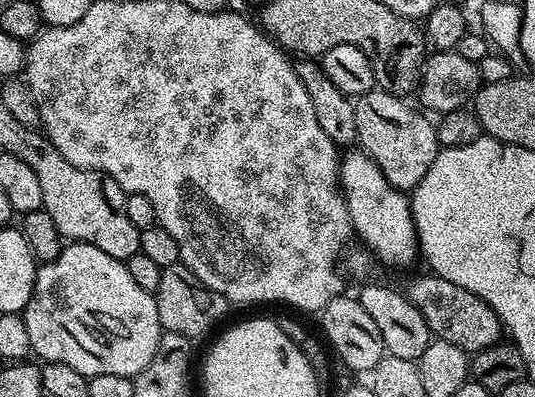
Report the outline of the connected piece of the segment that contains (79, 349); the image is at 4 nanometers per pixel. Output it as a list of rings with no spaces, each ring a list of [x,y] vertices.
[[[75,241],[67,244],[60,251],[60,255],[55,261],[48,261],[38,266],[38,274],[34,280],[34,290],[32,291],[32,299],[28,299],[24,310],[26,318],[26,326],[28,327],[28,339],[30,340],[30,348],[35,354],[42,356],[43,362],[55,361],[56,363],[68,363],[68,367],[80,371],[80,375],[84,375],[87,379],[96,375],[124,375],[125,377],[134,377],[140,371],[144,371],[144,367],[148,367],[148,363],[152,363],[152,355],[156,355],[156,347],[160,343],[163,335],[163,327],[160,323],[160,315],[156,311],[156,303],[154,302],[154,294],[144,291],[144,287],[139,287],[132,279],[132,275],[128,275],[128,267],[126,262],[112,259],[112,255],[104,255],[104,251],[100,251],[100,247],[92,247],[83,241]]]

